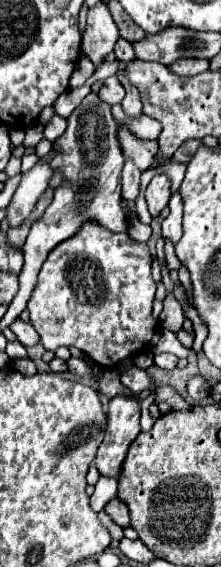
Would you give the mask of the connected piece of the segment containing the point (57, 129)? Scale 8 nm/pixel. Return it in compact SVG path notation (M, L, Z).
M54 115L44 127L44 139L54 141L64 133L64 129L66 129L66 119L60 115Z

